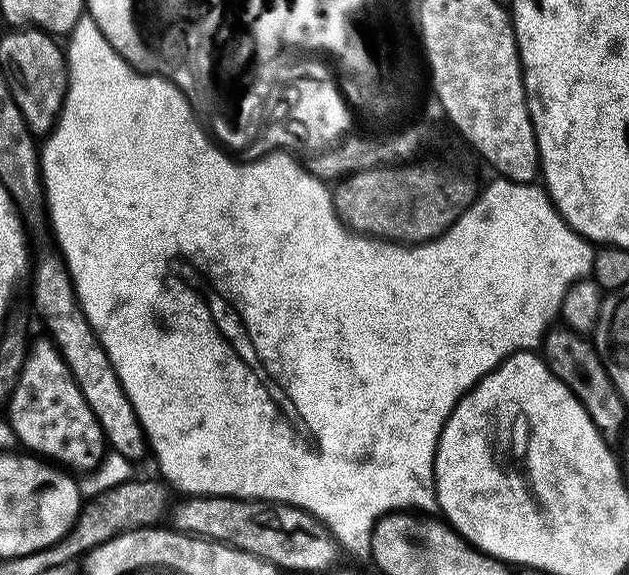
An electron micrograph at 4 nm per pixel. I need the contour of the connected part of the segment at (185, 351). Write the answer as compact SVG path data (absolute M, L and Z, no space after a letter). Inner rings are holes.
M89 16L81 17L71 30L65 42L65 53L67 55L67 95L63 101L63 107L59 113L59 119L51 133L46 135L41 142L41 153L39 156L39 169L43 172L43 193L45 203L51 208L51 214L56 214L56 229L58 240L62 250L67 250L69 260L75 269L75 282L83 293L83 307L89 314L87 319L98 336L99 342L105 348L125 392L135 409L135 415L143 426L143 432L147 436L150 453L155 454L155 462L159 465L162 481L170 484L176 491L184 490L187 496L196 494L222 494L225 498L257 498L264 502L285 502L289 506L296 506L302 510L308 510L313 517L323 523L327 530L339 543L344 551L347 550L355 558L370 559L371 537L377 520L384 514L396 512L435 512L438 511L439 501L435 495L435 449L439 443L439 437L443 431L445 420L453 412L459 399L475 387L490 370L496 370L510 354L516 354L519 350L530 350L532 352L540 349L543 335L552 329L553 323L559 318L561 300L565 292L574 284L578 278L586 278L592 273L591 265L595 262L596 247L588 239L584 238L578 230L572 228L558 210L555 203L551 201L546 189L542 185L530 182L510 182L502 176L496 177L496 182L491 182L487 187L478 191L477 197L465 213L459 216L444 234L438 234L429 242L416 242L414 244L400 244L395 240L380 240L375 236L356 234L347 229L335 212L335 205L331 199L332 191L319 178L314 178L309 171L299 164L300 159L295 154L290 158L280 157L275 154L266 161L256 162L251 166L231 166L224 161L209 146L205 140L206 129L196 117L191 103L184 91L180 90L174 82L166 77L160 77L148 73L140 73L131 63L117 53L105 40L101 28ZM251 306L251 314L242 314L241 311Z

